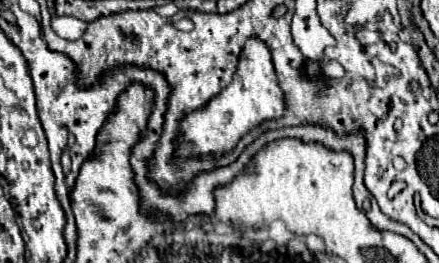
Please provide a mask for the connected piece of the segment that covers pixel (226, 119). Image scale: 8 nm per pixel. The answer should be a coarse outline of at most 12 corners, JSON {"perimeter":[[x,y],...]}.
{"perimeter":[[248,38],[232,82],[180,120],[176,158],[232,152],[286,112],[270,48]]}

